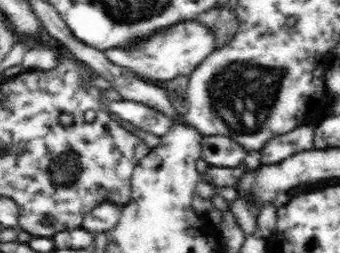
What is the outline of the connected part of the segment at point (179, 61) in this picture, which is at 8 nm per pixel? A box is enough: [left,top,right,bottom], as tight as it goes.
[104,19,216,81]

